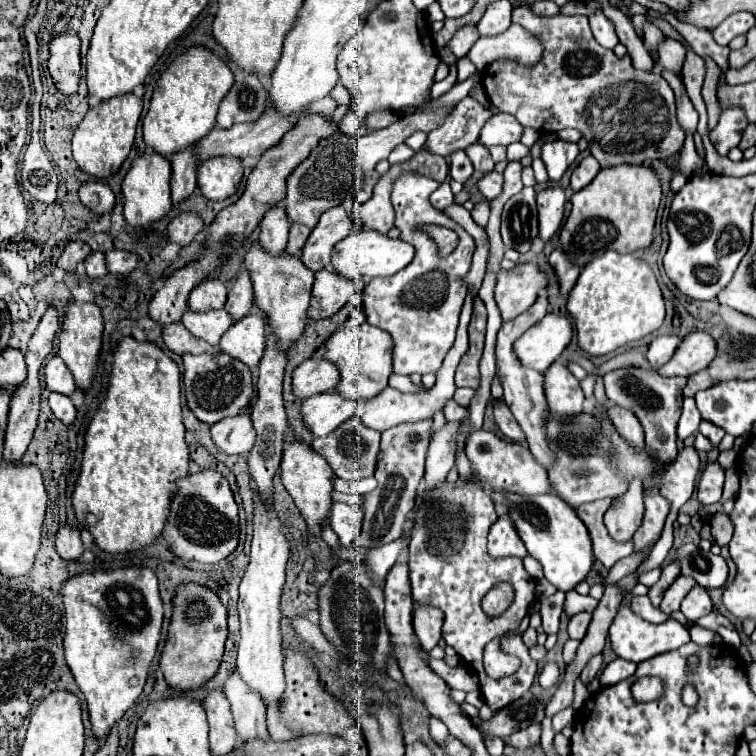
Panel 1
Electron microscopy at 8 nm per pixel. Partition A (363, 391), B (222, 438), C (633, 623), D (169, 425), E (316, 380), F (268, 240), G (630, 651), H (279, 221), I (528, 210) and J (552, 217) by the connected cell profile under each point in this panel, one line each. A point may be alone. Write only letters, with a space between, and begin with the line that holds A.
A
B
C G
D
E
F H
I
J

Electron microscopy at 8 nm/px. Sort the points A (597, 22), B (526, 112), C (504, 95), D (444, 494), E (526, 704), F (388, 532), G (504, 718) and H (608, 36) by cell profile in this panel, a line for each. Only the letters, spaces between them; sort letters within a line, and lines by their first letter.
A H
B C
D
E G
F

